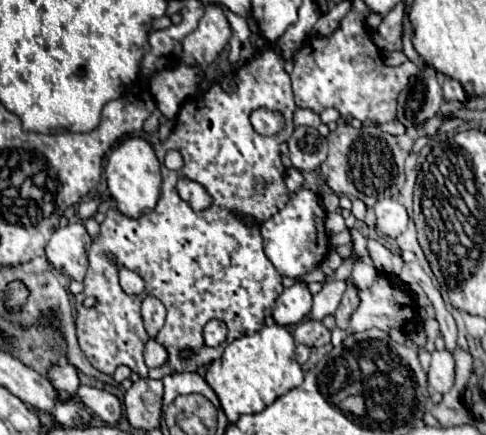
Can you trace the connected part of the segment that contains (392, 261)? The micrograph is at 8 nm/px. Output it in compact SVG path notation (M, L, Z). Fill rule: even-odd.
M368 239L368 253L372 257L372 263L378 271L384 271L384 273L392 273L392 275L398 275L400 269L402 269L402 257L392 253L382 241L378 239Z

